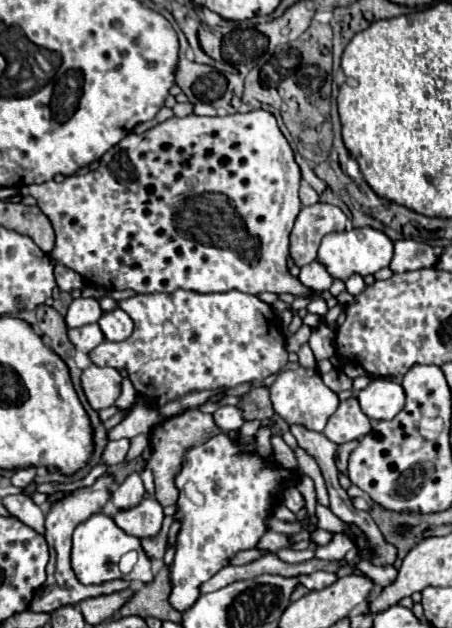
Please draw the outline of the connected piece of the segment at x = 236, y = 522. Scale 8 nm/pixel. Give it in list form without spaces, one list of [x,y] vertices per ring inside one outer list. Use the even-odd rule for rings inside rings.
[[[227,431],[211,437],[205,443],[191,445],[183,453],[183,463],[179,473],[175,475],[175,487],[179,491],[177,511],[173,513],[173,521],[181,525],[175,541],[175,561],[171,567],[171,597],[169,603],[177,611],[187,611],[199,597],[199,583],[211,579],[217,571],[229,565],[229,561],[245,549],[255,549],[261,537],[267,533],[267,519],[273,515],[275,505],[281,501],[283,491],[297,487],[299,483],[297,469],[285,469],[273,459],[261,455],[257,443],[241,445],[231,439]]]

